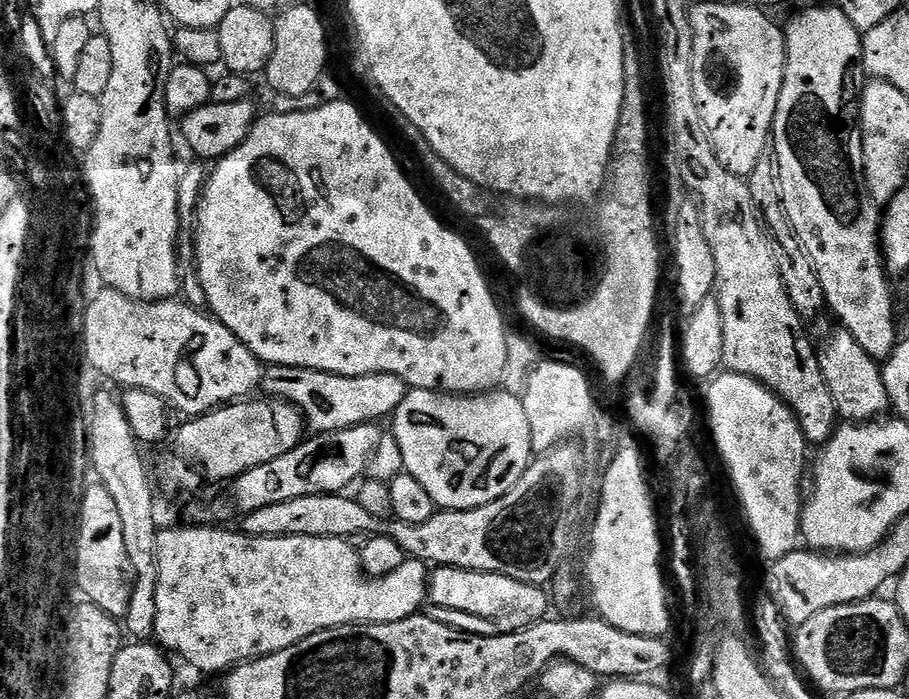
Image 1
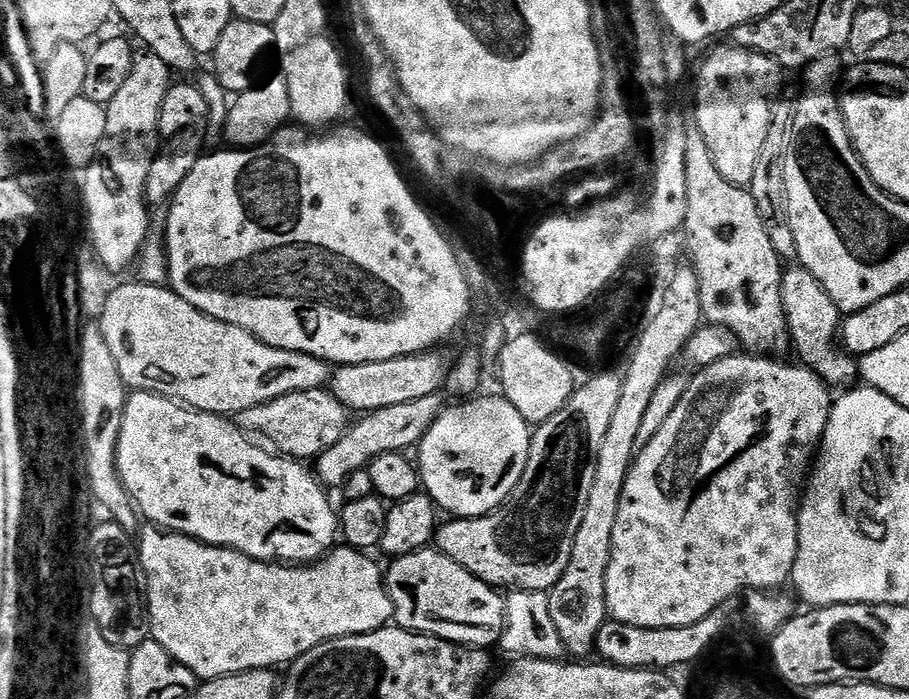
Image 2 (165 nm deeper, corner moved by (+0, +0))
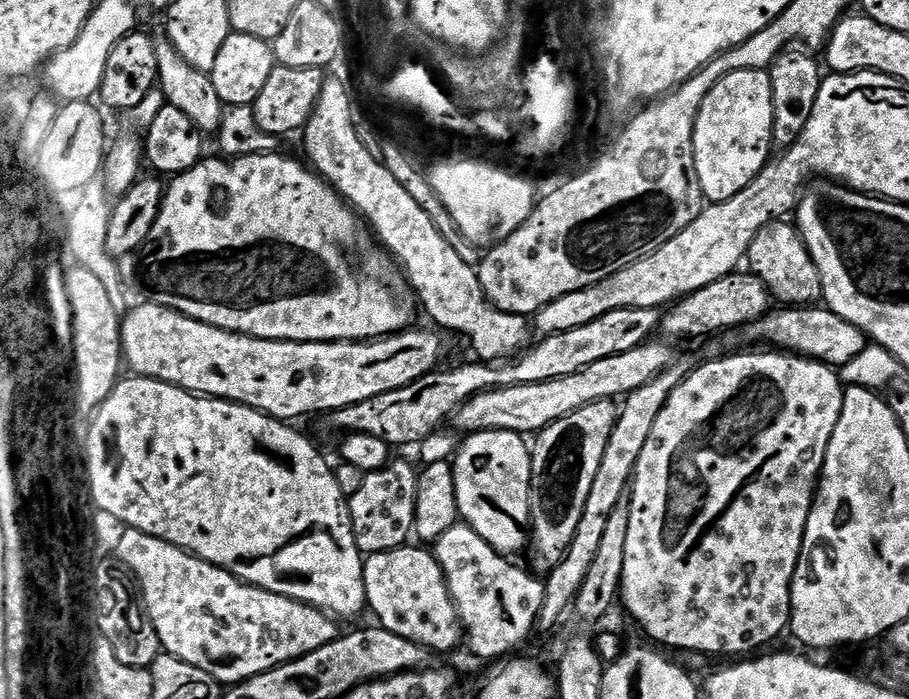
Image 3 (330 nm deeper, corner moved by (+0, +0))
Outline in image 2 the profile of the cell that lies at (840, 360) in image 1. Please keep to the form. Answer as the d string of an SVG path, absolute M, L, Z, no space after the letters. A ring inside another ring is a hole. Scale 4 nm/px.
M792 266L782 278L782 306L788 319L788 335L791 347L801 356L803 367L809 368L818 379L829 386L851 385L858 376L857 357L844 351L838 343L842 313L834 306L834 298L822 290L818 278L805 268Z

